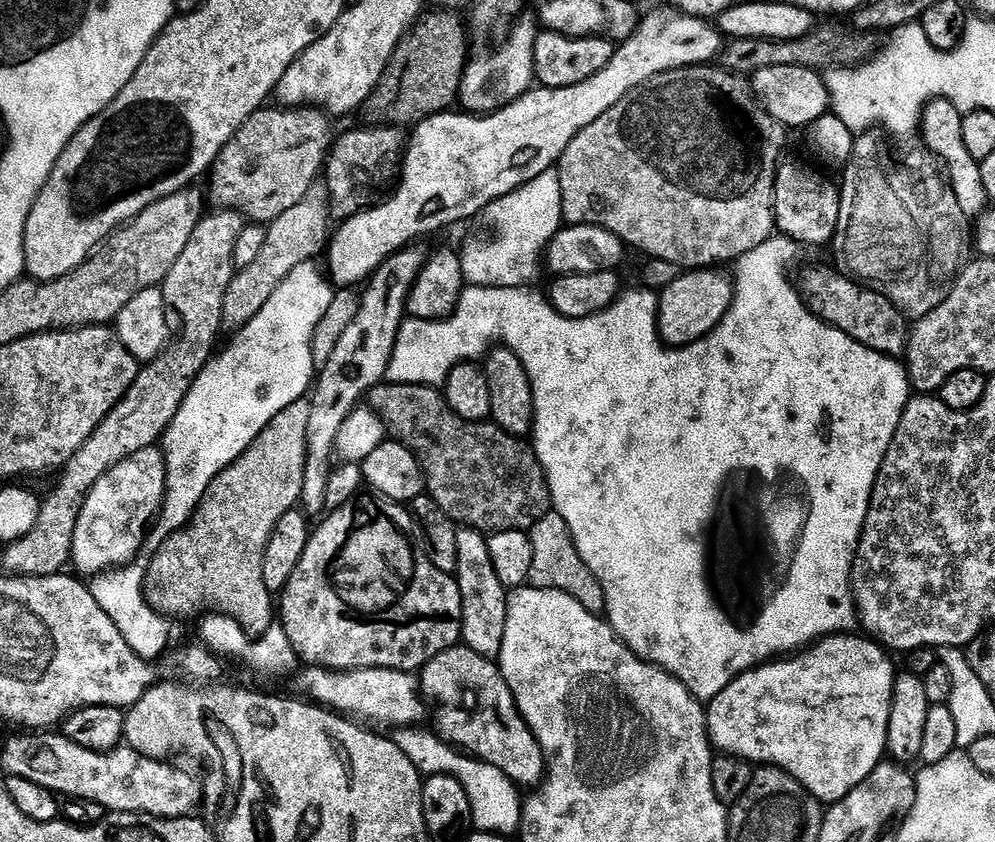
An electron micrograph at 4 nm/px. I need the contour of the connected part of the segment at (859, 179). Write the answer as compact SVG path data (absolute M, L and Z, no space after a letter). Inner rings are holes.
M867 130L855 137L852 146L852 157L848 159L847 164L843 165L842 168L844 181L839 181L838 184L840 190L838 226L830 245L830 251L832 251L833 258L836 259L834 268L837 272L851 277L863 285L867 285L878 294L884 295L905 318L915 322L926 314L930 314L930 310L937 308L947 298L949 288L952 287L956 277L960 275L962 269L965 267L966 259L964 260L964 255L967 254L968 248L970 252L970 220L969 217L962 214L962 206L958 206L958 198L954 198L952 185L942 175L942 168L936 157L923 146L917 146L917 148L899 148L895 143L897 143L895 139L889 138L880 130Z

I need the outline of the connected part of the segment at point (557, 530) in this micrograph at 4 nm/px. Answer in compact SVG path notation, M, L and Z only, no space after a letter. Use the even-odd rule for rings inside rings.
M554 510L548 512L530 529L530 535L534 546L534 559L530 565L528 584L534 588L562 590L562 594L570 594L574 602L586 606L590 614L600 616L606 606L606 594L598 578L594 578L590 566L582 562L582 554L578 554L578 546L574 546L574 538L570 534L570 526L566 526L566 518L562 518L562 514Z

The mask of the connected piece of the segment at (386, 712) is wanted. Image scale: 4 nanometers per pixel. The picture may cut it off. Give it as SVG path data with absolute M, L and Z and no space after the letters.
M309 667L307 671L308 692L313 696L309 697L317 705L329 710L359 718L361 721L378 720L382 724L396 724L395 726L416 726L421 723L420 719L426 716L426 706L422 701L417 677L411 672L399 672L389 668L330 672L326 668L313 667Z

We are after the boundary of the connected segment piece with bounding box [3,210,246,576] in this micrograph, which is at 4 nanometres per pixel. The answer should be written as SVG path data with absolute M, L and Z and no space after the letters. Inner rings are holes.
M212 210L212 213L201 215L200 220L194 226L194 234L190 234L190 242L186 242L186 250L182 250L178 262L170 266L170 274L166 274L162 289L165 300L165 318L169 326L171 339L167 347L152 361L145 363L139 374L134 378L130 390L110 410L110 414L96 427L94 434L86 438L86 442L75 454L68 459L68 463L62 469L60 481L56 489L47 497L43 497L38 514L38 522L34 522L34 530L22 538L11 541L4 552L5 573L13 576L58 576L69 567L72 559L72 547L74 546L74 526L78 526L78 514L80 505L88 496L88 491L102 478L104 472L108 472L118 462L138 454L138 450L146 450L161 443L164 431L174 422L174 414L182 406L186 394L190 390L192 381L197 374L213 359L212 347L216 339L222 333L222 298L226 298L226 286L230 286L234 269L232 267L232 251L234 242L238 242L238 234L242 234L246 220L241 213L235 210Z

